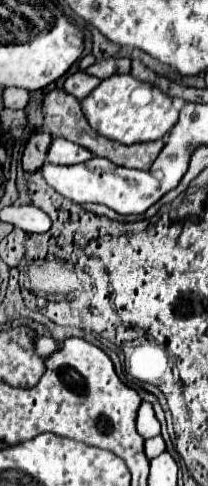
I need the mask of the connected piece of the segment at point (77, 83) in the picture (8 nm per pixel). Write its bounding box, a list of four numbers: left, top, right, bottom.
[64,73,98,101]

